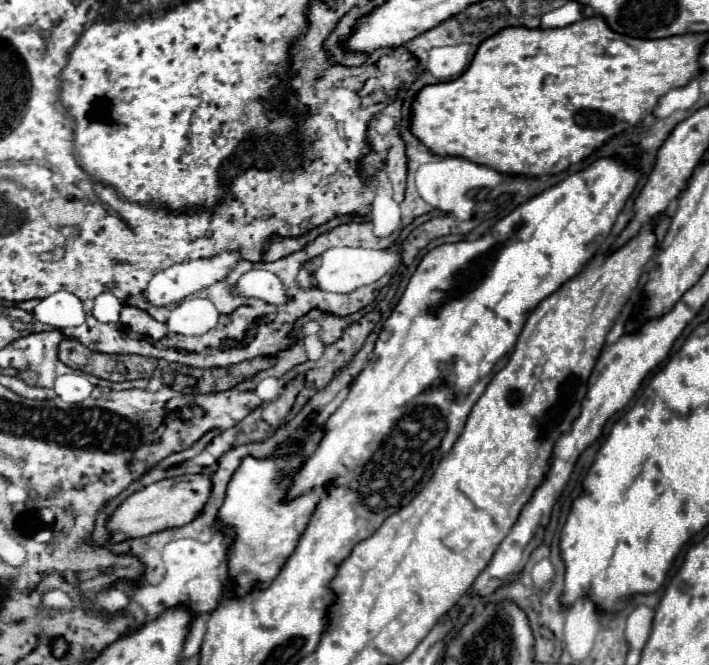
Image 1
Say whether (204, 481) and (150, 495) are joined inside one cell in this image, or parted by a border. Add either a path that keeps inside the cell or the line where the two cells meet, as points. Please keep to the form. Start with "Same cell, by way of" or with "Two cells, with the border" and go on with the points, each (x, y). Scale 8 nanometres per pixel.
Same cell, by way of (204, 486), (202, 497)

